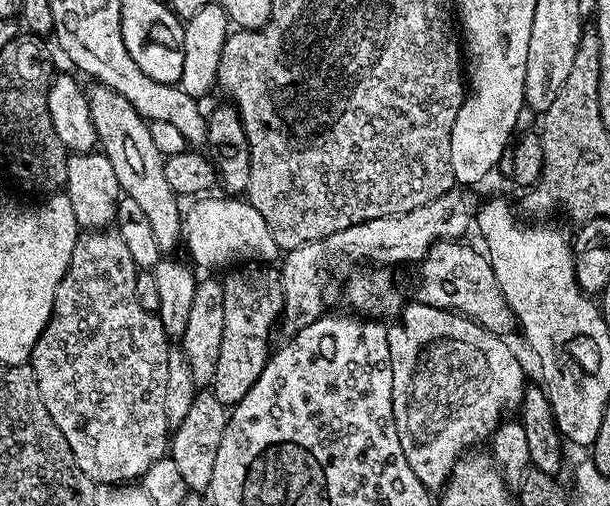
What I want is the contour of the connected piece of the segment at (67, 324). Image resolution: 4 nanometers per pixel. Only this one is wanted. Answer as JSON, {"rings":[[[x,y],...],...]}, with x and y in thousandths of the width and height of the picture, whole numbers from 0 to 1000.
{"rings":[[[179,453],[151,455],[130,460],[125,490],[118,490],[118,518],[111,522],[111,538],[98,553],[89,587],[89,607],[82,619],[72,656],[59,672],[49,698],[48,721],[59,743],[59,759],[66,767],[66,783],[72,791],[72,806],[79,806],[79,822],[92,830],[92,846],[105,854],[105,870],[111,870],[111,885],[118,885],[118,901],[125,901],[125,917],[131,917],[131,933],[138,933],[156,957],[192,955],[213,957],[231,947],[233,937],[264,905],[275,897],[275,840],[270,826],[269,783],[275,753],[275,704],[282,690],[280,670],[274,668],[262,640],[257,619],[230,609],[230,593],[223,593],[223,545],[228,528],[220,524],[203,474],[197,474],[192,458]]]}

